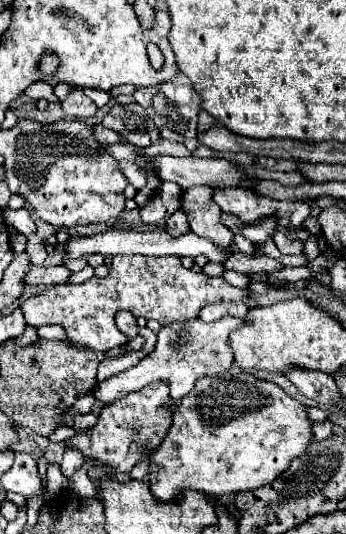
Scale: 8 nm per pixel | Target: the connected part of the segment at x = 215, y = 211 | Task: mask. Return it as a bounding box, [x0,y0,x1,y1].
[182,188,234,250]

